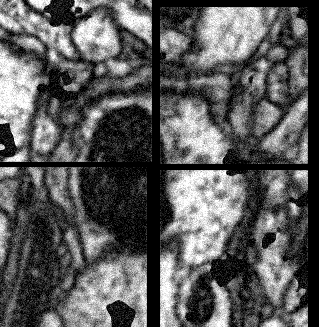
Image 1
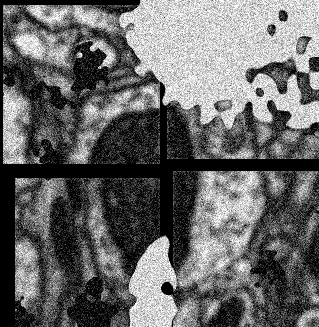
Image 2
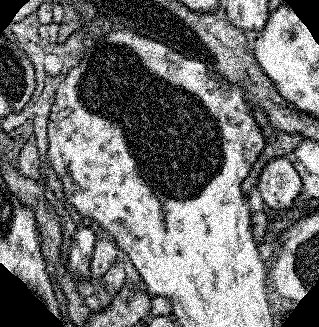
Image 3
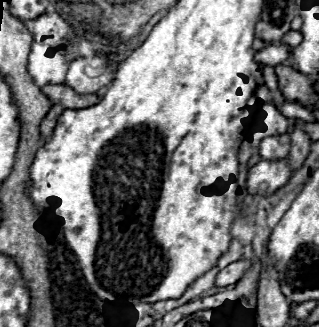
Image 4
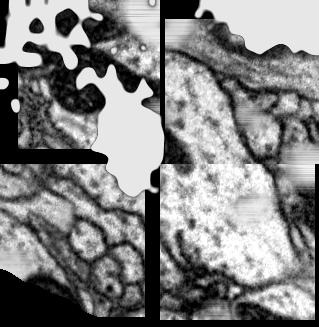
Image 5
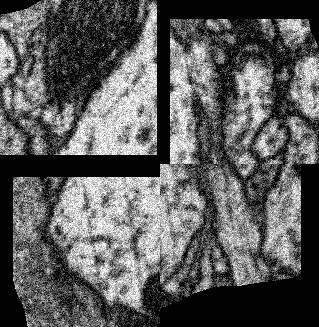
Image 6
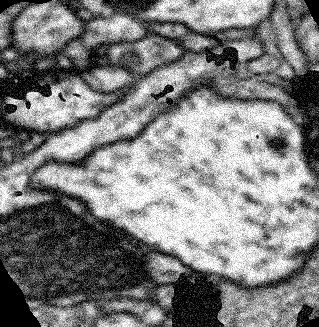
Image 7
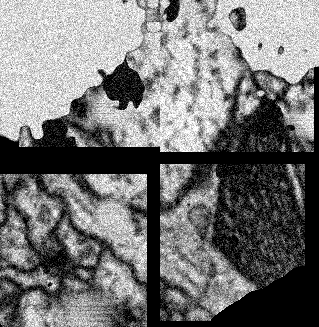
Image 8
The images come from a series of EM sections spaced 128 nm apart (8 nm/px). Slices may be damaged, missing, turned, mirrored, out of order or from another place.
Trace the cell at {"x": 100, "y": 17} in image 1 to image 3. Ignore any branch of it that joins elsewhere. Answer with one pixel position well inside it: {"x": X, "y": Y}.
{"x": 278, "y": 184}

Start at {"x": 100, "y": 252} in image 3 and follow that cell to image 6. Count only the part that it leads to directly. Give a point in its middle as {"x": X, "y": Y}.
{"x": 302, "y": 154}

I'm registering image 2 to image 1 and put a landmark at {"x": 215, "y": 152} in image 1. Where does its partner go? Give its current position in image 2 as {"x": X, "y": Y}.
{"x": 232, "y": 136}

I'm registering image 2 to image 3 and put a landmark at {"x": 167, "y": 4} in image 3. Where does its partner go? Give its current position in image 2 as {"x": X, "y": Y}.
{"x": 53, "y": 283}

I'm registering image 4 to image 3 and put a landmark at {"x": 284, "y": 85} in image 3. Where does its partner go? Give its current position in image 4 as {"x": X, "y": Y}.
{"x": 16, "y": 128}

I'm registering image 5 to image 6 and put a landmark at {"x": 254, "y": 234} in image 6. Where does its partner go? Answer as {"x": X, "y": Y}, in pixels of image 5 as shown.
{"x": 6, "y": 193}

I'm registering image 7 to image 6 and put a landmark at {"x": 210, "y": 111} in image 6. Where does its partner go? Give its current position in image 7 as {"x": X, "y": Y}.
{"x": 82, "y": 137}

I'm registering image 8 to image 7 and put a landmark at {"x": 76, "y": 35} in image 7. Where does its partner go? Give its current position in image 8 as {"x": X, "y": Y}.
{"x": 50, "y": 293}

